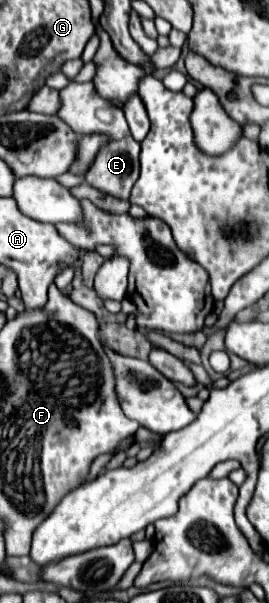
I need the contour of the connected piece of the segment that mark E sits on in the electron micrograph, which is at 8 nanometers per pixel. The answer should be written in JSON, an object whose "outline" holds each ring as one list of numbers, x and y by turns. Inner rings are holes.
{"outline":[[126,136,122,140,110,140,110,142,106,142,106,146,100,148,100,152,96,154,96,158,90,164,84,178,90,186,100,188,102,192,112,192,112,196,128,198,134,182,138,180,138,172,140,172,138,154,140,154,140,144,132,136]]}

